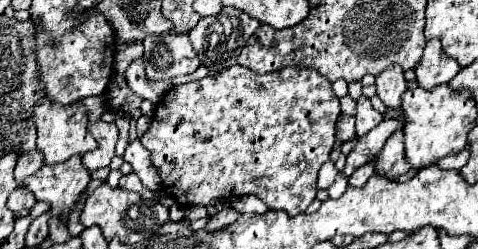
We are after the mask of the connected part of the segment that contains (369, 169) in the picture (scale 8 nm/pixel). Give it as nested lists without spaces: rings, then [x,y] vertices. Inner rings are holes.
[[[369,162],[369,164],[365,164],[365,166],[361,166],[361,168],[357,168],[357,170],[353,172],[353,176],[349,178],[349,184],[355,186],[355,188],[361,188],[361,186],[365,186],[365,182],[367,182],[373,174],[375,174],[375,168],[373,168],[373,162]]]

